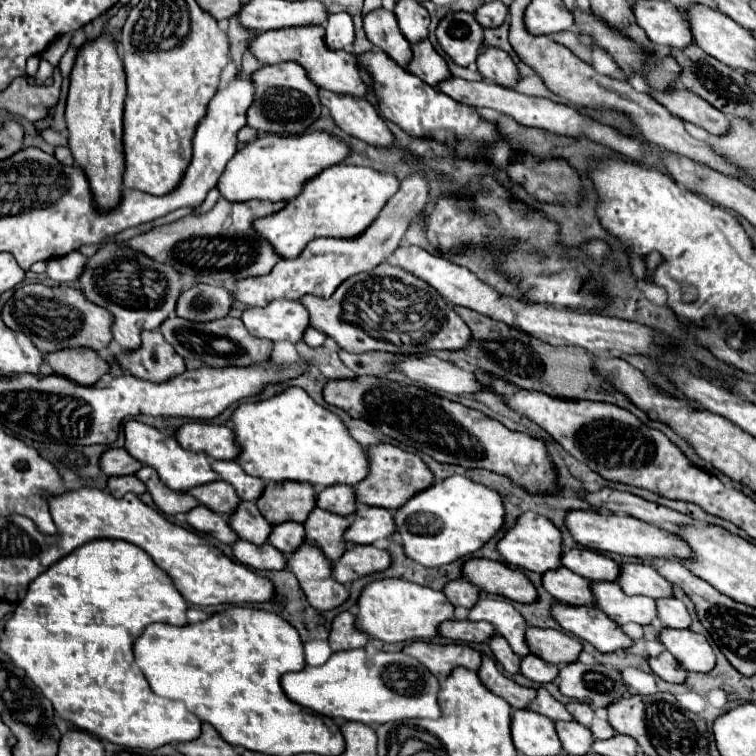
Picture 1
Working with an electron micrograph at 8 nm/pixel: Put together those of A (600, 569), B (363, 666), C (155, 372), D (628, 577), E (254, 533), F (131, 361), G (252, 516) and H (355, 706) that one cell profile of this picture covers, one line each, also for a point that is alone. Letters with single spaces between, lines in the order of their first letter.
A
B H
C F
D
E G

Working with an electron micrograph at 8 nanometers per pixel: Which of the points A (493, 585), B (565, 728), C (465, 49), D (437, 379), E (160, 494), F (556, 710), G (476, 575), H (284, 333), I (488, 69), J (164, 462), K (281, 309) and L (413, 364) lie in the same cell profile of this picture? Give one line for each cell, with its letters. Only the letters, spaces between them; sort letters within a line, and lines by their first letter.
A G
B
C
D L
E
F
H K
I
J

